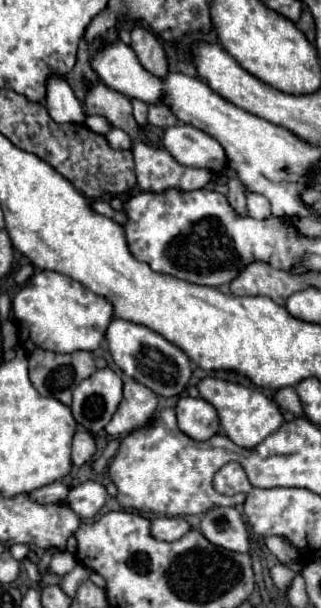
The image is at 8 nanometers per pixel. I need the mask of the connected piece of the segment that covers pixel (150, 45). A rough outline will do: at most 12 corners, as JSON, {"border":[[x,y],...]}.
{"border":[[131,30],[131,48],[157,78],[169,74],[163,46],[149,30]]}

